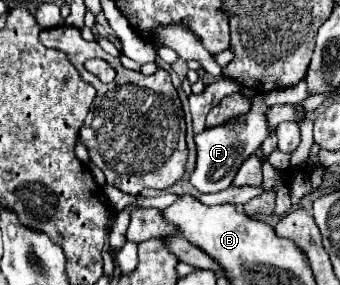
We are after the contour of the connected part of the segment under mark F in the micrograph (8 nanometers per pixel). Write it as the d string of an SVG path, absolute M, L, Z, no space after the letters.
M254 92L252 108L248 114L240 116L240 120L228 120L228 124L222 124L220 128L206 128L204 132L196 134L194 140L198 146L198 162L194 174L190 176L192 186L196 186L200 192L226 190L232 184L240 164L260 148L264 138L270 136L272 128L268 124L268 112L270 106L264 102L264 94Z

